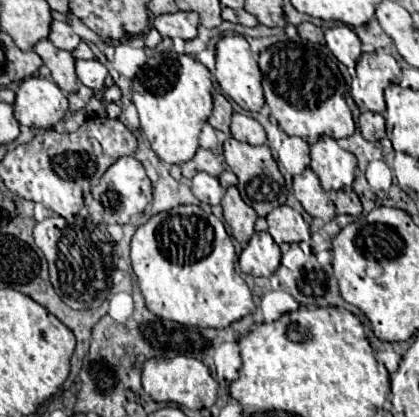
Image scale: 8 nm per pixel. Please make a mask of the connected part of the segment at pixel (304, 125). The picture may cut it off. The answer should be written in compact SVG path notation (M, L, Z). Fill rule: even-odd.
M277 42L259 54L259 68L263 74L263 90L265 102L271 108L273 118L289 136L299 136L307 144L313 144L319 136L331 136L335 140L347 138L355 132L355 122L351 118L351 110L345 102L345 80L337 68L337 58L325 48L309 42Z

